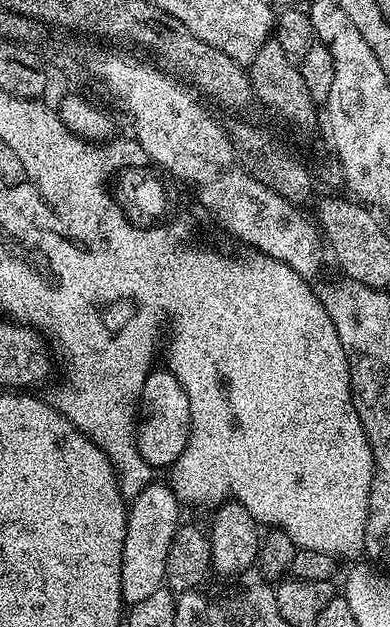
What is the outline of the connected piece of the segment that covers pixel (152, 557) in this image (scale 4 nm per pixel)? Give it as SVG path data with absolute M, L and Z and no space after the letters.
M152 481L142 492L130 499L125 528L125 544L121 548L121 596L128 607L141 604L152 592L164 589L165 560L169 560L169 544L179 531L181 503L170 485Z

